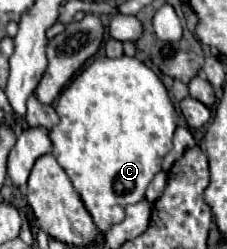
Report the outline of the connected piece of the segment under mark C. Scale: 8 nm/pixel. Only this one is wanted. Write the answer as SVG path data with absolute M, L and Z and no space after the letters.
M96 56L82 68L76 80L62 90L60 98L54 102L54 108L60 116L60 122L50 130L50 140L54 144L52 154L76 186L80 198L94 218L96 228L100 232L108 232L114 224L124 220L126 206L144 198L148 184L162 170L164 156L172 150L172 136L178 116L170 102L168 90L160 78L136 58Z

